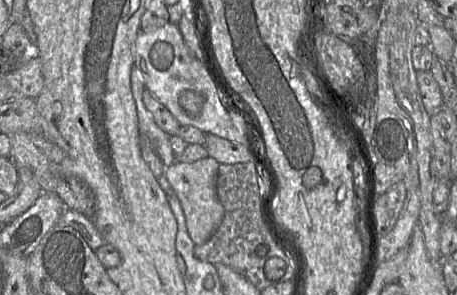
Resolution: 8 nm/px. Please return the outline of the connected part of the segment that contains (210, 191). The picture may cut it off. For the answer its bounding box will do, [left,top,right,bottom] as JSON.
[165,156,224,245]

